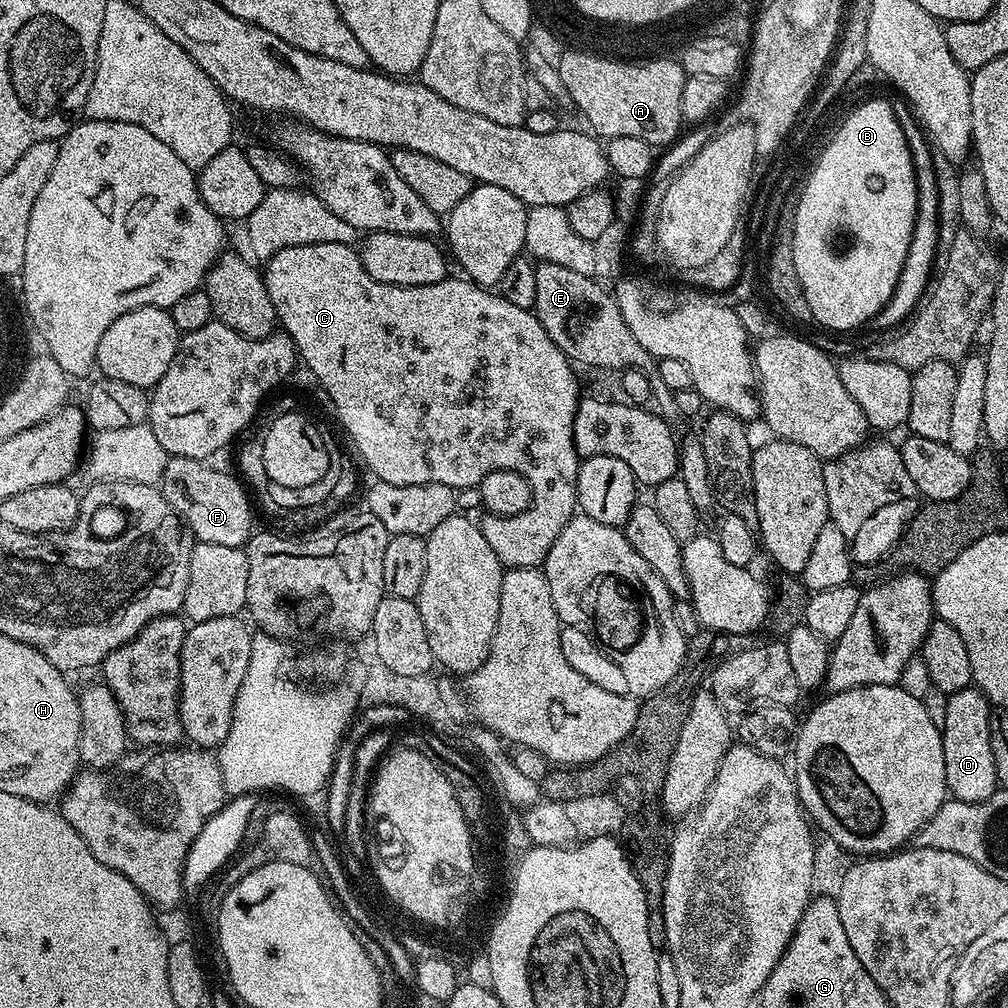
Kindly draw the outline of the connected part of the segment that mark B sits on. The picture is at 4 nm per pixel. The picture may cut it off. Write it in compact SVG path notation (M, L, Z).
M887 99L885 101L868 100L865 104L858 105L835 129L827 156L824 156L820 166L816 169L816 174L812 177L808 191L804 194L804 201L800 205L796 237L796 262L799 264L800 280L802 282L802 290L806 294L806 302L810 302L812 320L821 329L851 333L853 331L852 328L858 327L859 324L867 325L873 318L881 315L889 307L890 301L897 295L896 283L898 282L898 274L902 274L902 262L906 262L906 250L910 246L910 238L912 237L915 221L916 183L914 182L914 166L910 158L906 134L902 134L902 126L898 126L898 118L894 118L894 110Z

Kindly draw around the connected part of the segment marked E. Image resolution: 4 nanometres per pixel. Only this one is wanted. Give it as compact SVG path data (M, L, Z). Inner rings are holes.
M541 261L536 264L535 277L537 279L537 297L533 308L537 318L542 322L543 328L559 349L562 349L567 358L573 363L582 363L604 370L618 370L625 372L638 369L653 380L659 379L659 361L644 350L638 343L638 338L631 333L625 319L622 318L621 308L618 307L615 297L608 293L595 281L592 276L575 273L564 266Z

